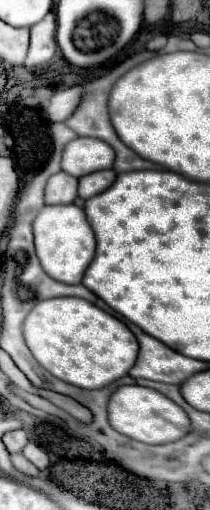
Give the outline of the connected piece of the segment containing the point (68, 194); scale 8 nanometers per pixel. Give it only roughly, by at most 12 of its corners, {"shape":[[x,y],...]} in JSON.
{"shape":[[58,171],[46,183],[46,205],[72,203],[78,179]]}

